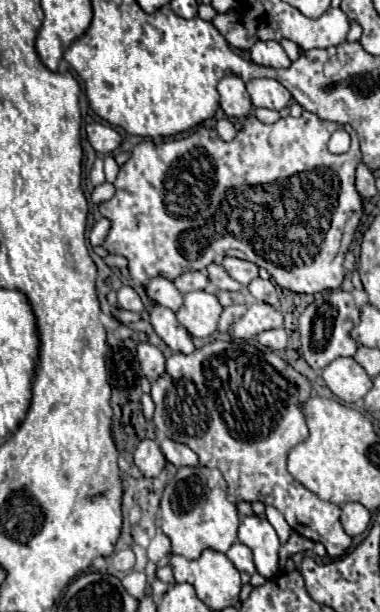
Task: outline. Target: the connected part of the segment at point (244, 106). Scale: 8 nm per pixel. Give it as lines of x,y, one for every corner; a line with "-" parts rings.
226,76
218,82
220,108
228,118
244,118
250,112
250,96
240,76

